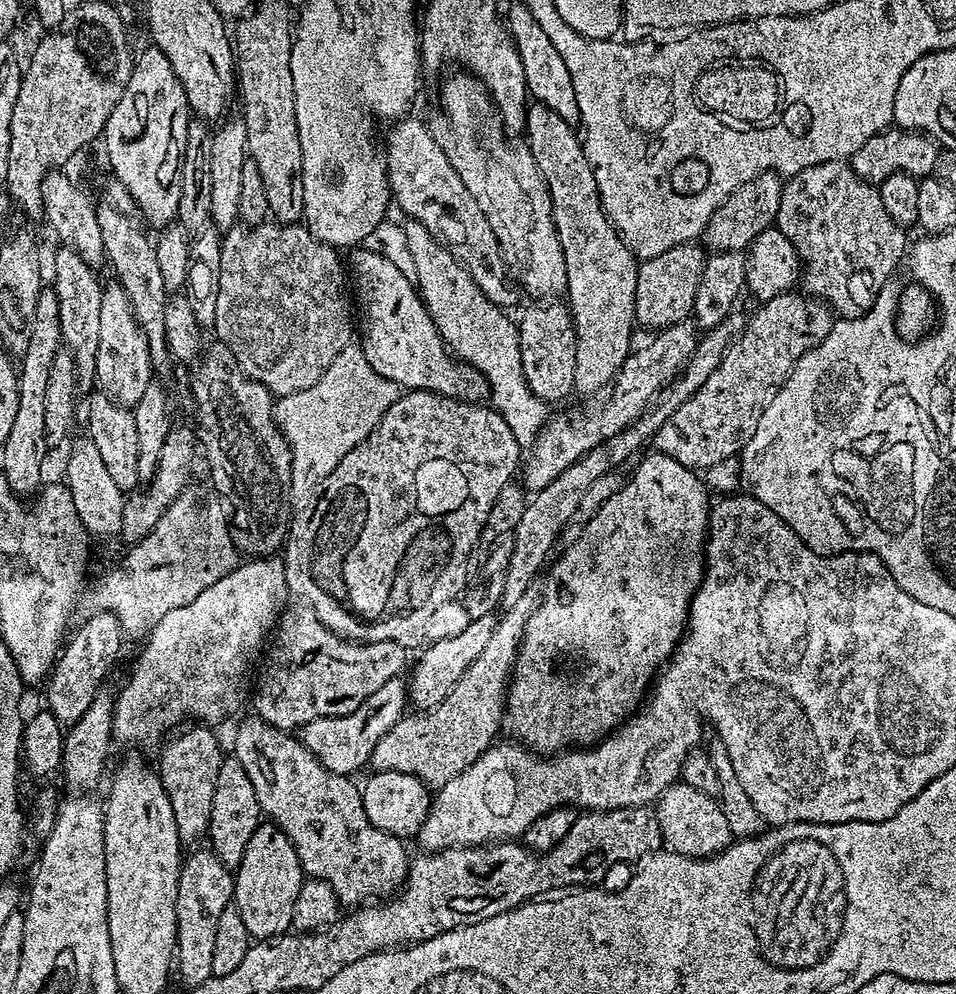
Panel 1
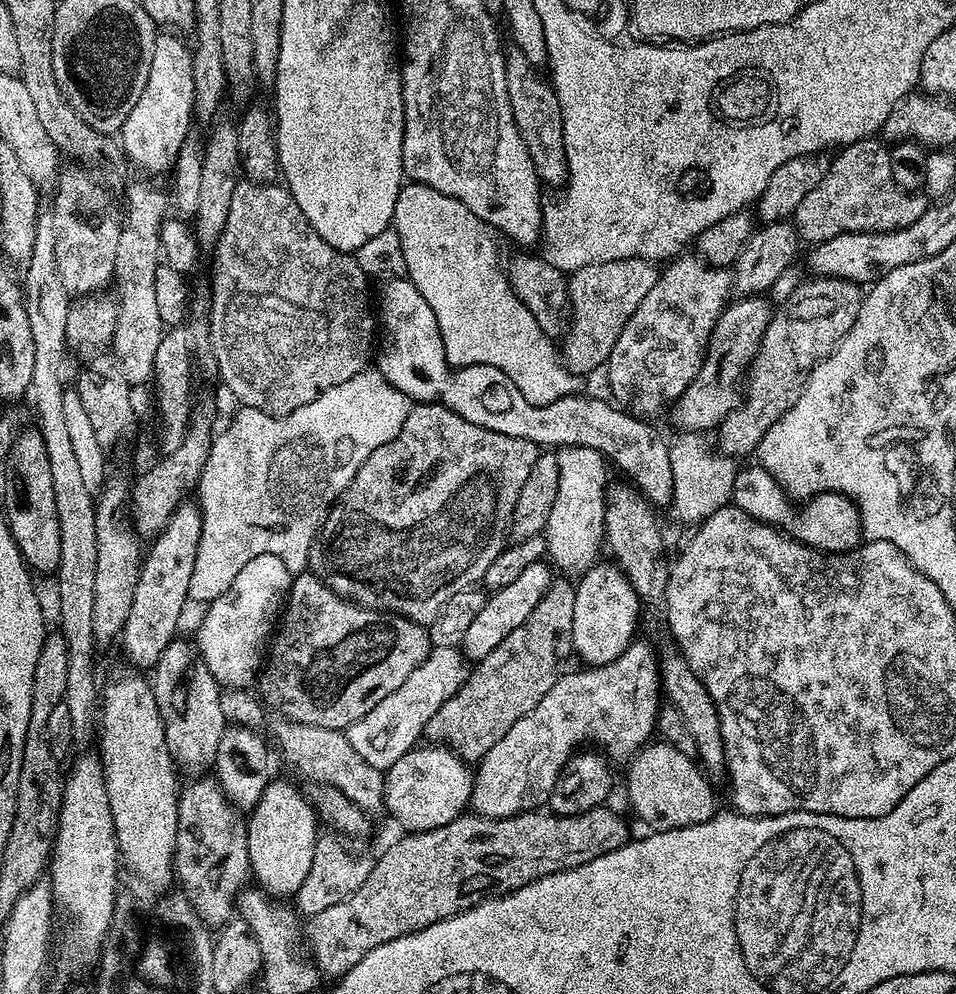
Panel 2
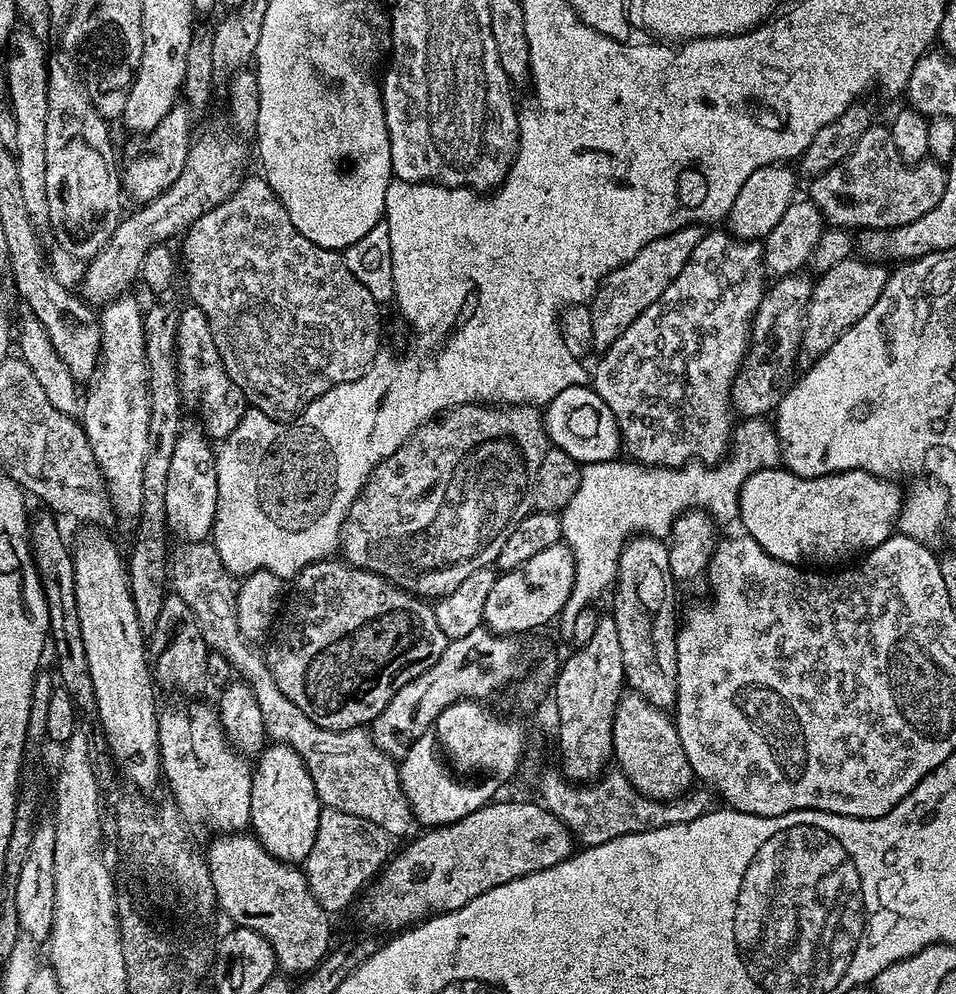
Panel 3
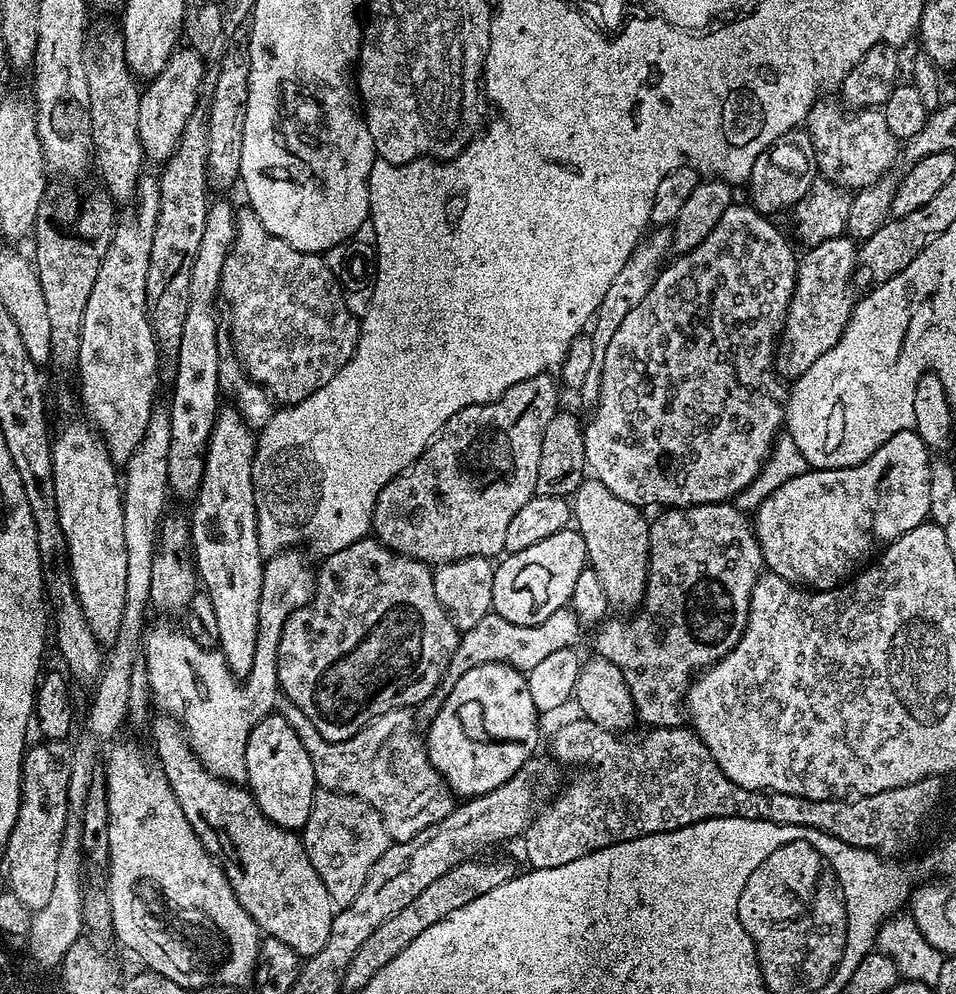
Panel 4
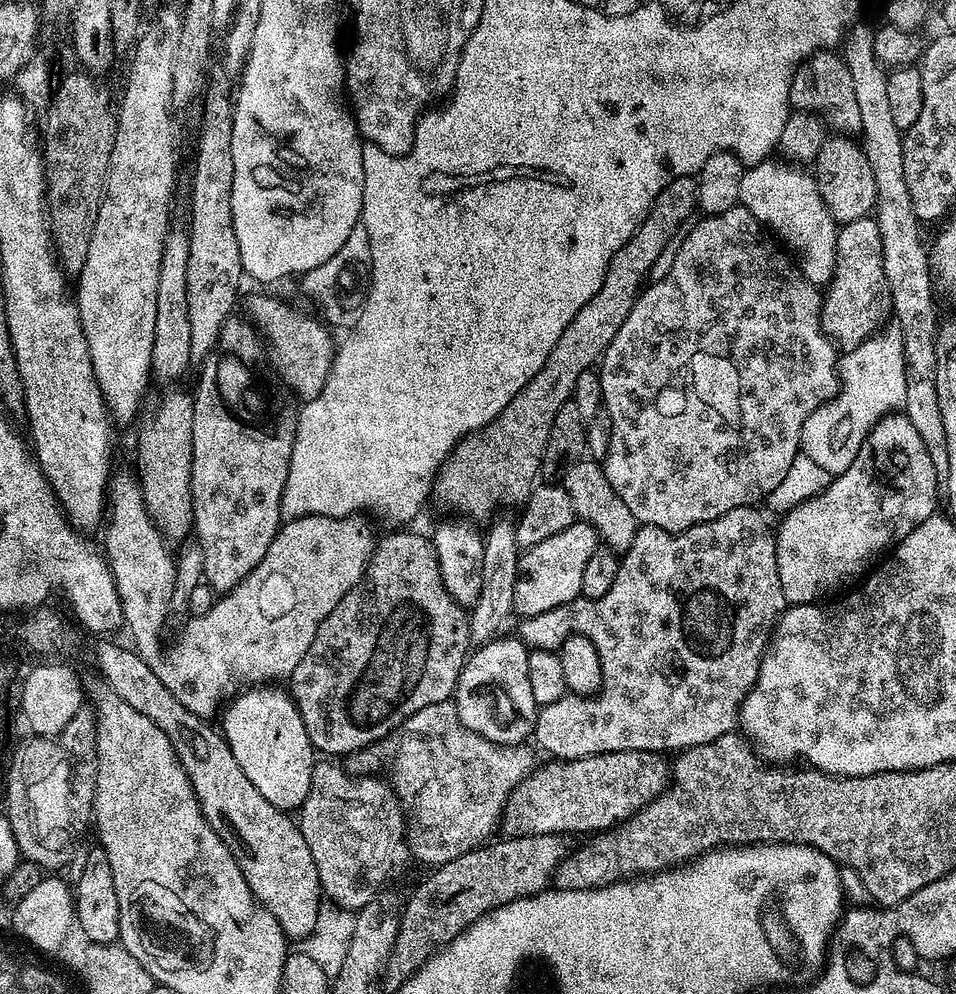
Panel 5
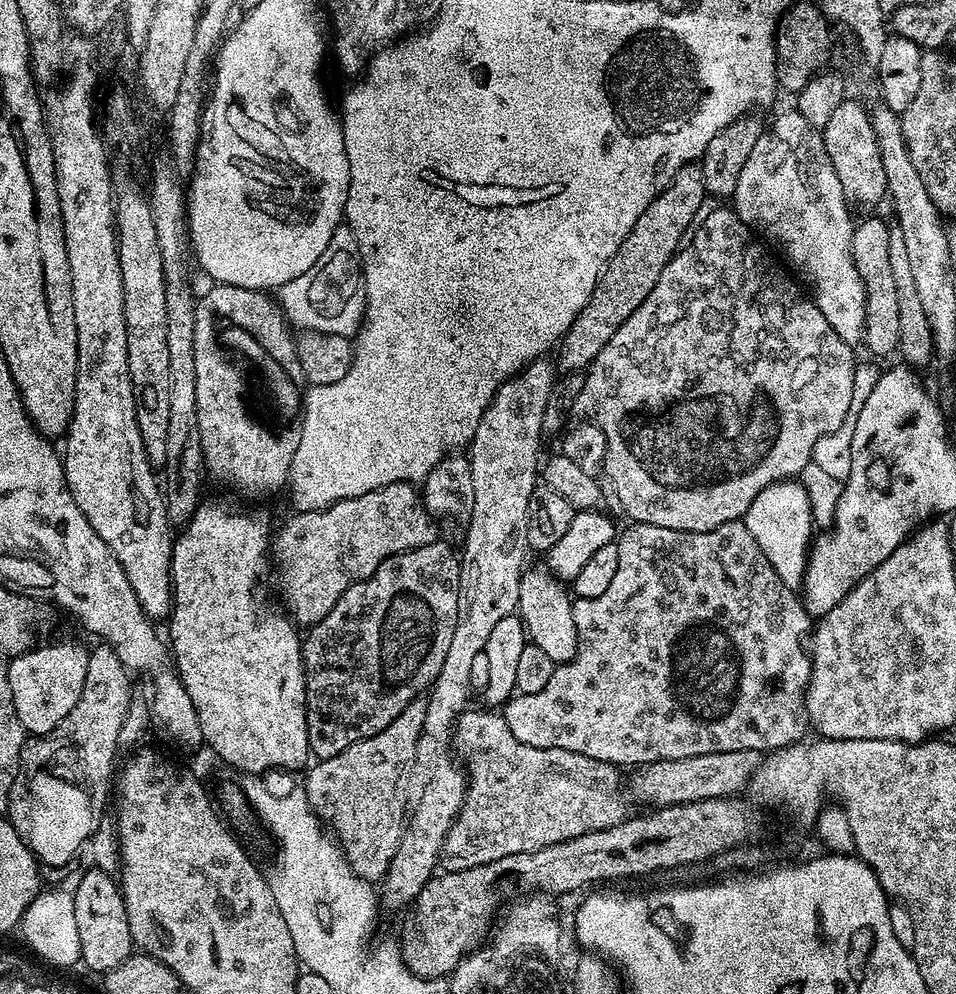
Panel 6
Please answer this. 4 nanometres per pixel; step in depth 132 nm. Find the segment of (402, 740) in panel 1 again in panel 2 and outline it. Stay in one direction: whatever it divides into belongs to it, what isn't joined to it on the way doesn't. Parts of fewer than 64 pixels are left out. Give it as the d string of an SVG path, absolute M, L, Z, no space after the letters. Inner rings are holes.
M562 576L553 579L530 618L512 630L486 658L473 665L462 687L438 708L438 712L424 727L424 736L429 743L447 744L465 763L477 763L519 718L525 717L546 696L561 675L563 662L574 650L572 634L576 589L573 581L568 580L571 579Z

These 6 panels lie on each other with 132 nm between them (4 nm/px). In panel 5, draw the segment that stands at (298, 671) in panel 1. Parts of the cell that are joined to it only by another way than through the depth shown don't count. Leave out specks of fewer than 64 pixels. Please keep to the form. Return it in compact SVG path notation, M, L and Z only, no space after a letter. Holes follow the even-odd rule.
M392 530L389 536L379 537L364 576L348 591L346 598L330 610L328 617L318 626L310 650L306 650L302 662L298 662L292 671L292 701L302 714L313 749L317 753L325 752L328 755L325 757L340 758L336 756L344 756L347 752L355 754L375 745L372 743L384 736L380 724L386 723L391 716L403 718L416 711L422 703L422 697L416 691L431 656L448 659L444 664L448 671L444 680L452 686L460 677L460 670L469 655L470 628L466 623L466 612L454 602L454 598L450 598L450 594L446 594L431 539L427 535L404 531L408 530Z

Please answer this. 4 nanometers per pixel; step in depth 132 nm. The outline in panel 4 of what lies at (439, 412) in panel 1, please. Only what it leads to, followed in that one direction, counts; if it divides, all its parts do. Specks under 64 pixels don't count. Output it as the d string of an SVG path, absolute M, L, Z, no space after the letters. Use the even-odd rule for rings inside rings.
M547 371L534 378L526 378L526 382L510 386L502 398L489 404L466 406L450 417L427 450L380 491L372 515L375 539L390 551L420 560L429 566L475 556L499 557L504 552L506 530L514 514L518 514L518 510L522 510L522 506L526 506L526 502L537 495L542 434L550 418L554 418L554 414L562 408L562 388L557 377L552 375L551 371Z

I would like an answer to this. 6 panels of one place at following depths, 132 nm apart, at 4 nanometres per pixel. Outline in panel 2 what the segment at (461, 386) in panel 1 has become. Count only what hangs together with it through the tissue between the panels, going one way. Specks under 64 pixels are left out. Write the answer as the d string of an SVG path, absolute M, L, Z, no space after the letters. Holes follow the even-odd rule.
M393 276L383 281L384 289L378 292L378 324L382 331L378 336L378 355L374 364L380 373L394 386L403 396L412 402L439 402L445 404L454 414L466 418L466 422L474 422L474 426L482 426L486 430L494 430L498 434L510 434L510 438L526 438L538 446L551 446L553 449L562 448L592 448L605 458L610 458L611 463L621 468L628 474L631 483L636 486L640 482L640 452L616 452L616 444L608 448L604 444L604 432L608 432L608 440L616 436L616 428L620 428L620 420L616 420L619 407L610 402L607 408L604 405L609 402L600 398L597 404L592 404L595 395L577 394L563 396L558 400L560 403L560 424L540 424L540 416L532 412L532 404L522 398L522 390L510 382L510 378L498 366L486 366L475 364L465 368L454 368L448 363L446 350L442 342L442 334L438 330L438 318L434 318L434 310L426 298L418 292L418 286L404 276Z

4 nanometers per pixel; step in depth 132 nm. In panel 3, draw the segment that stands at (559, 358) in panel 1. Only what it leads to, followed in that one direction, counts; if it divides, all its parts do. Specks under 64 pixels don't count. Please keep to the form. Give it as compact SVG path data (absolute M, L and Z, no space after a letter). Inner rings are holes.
M688 222L662 238L654 238L654 242L642 246L642 250L634 254L634 258L630 258L601 280L600 287L596 289L596 294L590 301L593 316L593 349L609 348L623 334L626 326L630 326L630 322L634 322L634 318L638 318L638 314L646 310L646 306L662 298L662 290L666 290L666 286L670 286L670 282L674 282L674 278L682 274L682 266L686 266L690 254L694 254L694 246L702 242L706 232L699 227L703 228L699 223Z

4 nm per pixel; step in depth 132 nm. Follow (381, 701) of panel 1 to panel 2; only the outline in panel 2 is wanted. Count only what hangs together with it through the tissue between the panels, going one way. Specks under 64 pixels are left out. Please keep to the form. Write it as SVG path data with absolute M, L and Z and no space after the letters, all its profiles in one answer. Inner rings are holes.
M433 647L426 662L422 662L422 666L418 666L418 670L414 670L414 674L410 674L410 678L406 678L398 690L394 690L394 694L386 694L386 698L382 698L382 702L378 702L370 714L358 718L358 722L346 729L350 746L358 750L358 754L362 754L370 766L381 770L394 766L398 758L421 743L424 727L438 708L462 687L469 671L469 661L459 647Z

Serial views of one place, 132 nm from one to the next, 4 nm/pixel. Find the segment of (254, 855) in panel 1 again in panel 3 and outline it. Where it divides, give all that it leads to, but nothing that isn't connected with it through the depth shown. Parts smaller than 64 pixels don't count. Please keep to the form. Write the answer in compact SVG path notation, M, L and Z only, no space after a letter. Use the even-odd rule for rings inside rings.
M269 743L260 753L252 770L252 789L250 790L250 828L264 849L274 858L287 864L303 865L310 850L314 850L314 838L318 834L318 818L322 805L318 794L314 790L314 782L298 754L290 746Z

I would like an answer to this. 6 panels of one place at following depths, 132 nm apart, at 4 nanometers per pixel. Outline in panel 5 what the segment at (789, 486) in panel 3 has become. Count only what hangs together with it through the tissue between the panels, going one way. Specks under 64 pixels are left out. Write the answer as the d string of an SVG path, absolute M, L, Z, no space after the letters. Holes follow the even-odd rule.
M889 414L881 418L869 430L850 467L833 478L820 495L783 513L781 520L784 521L780 529L775 529L774 535L778 582L782 582L785 601L789 605L815 604L823 601L827 592L843 584L851 585L855 576L863 577L866 569L877 563L876 555L879 552L887 553L937 511L936 487L938 481L934 462L930 462L930 454L926 454L926 442L922 442L922 434L914 430L914 422L910 422L910 418L903 414Z

